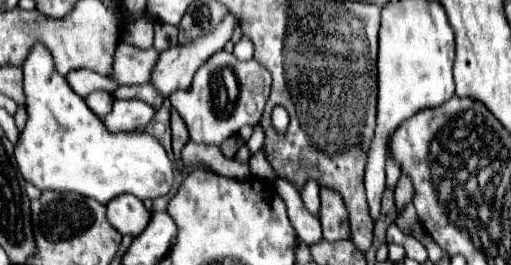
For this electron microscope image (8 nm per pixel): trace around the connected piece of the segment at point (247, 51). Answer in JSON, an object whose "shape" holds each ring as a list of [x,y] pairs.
{"shape":[[[242,37],[234,46],[234,55],[242,61],[251,61],[253,59],[253,43],[249,39]]]}

